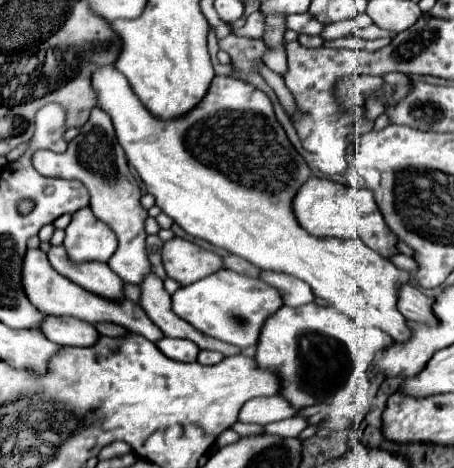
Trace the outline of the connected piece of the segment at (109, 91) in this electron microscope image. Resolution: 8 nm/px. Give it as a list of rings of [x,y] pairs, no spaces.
[[[114,66],[98,68],[92,80],[94,90],[98,92],[98,106],[110,114],[116,138],[124,148],[128,162],[140,174],[146,192],[152,194],[162,212],[170,214],[190,236],[242,256],[262,270],[284,272],[304,280],[318,298],[328,300],[334,308],[352,318],[374,320],[374,326],[388,332],[394,340],[406,340],[406,336],[410,336],[406,318],[396,310],[398,284],[410,280],[410,274],[398,270],[358,238],[316,238],[298,224],[292,212],[292,200],[312,172],[306,160],[290,144],[284,128],[274,116],[270,98],[262,90],[244,80],[216,76],[198,108],[176,120],[164,122],[144,108],[138,96],[134,96],[128,80]]]

